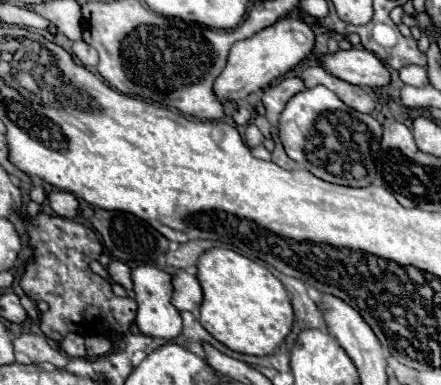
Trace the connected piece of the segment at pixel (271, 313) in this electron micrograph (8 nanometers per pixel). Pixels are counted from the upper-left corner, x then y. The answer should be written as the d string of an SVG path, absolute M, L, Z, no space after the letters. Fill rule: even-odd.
M212 247L204 251L196 267L196 277L204 291L200 305L202 327L232 351L246 355L270 355L290 333L294 323L292 305L284 285L266 267L226 247Z

